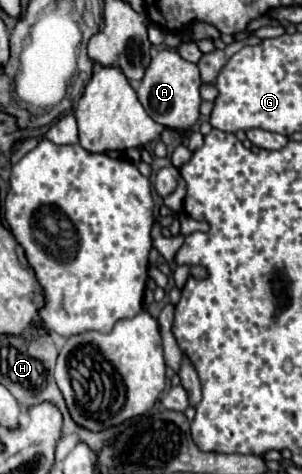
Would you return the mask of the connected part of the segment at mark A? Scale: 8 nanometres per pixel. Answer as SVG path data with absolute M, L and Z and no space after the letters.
M162 49L158 51L156 57L152 57L152 63L146 69L146 75L140 81L136 93L142 107L156 123L168 129L186 131L200 117L200 103L202 103L200 85L202 81L200 81L200 71L196 65L184 61L174 49Z

